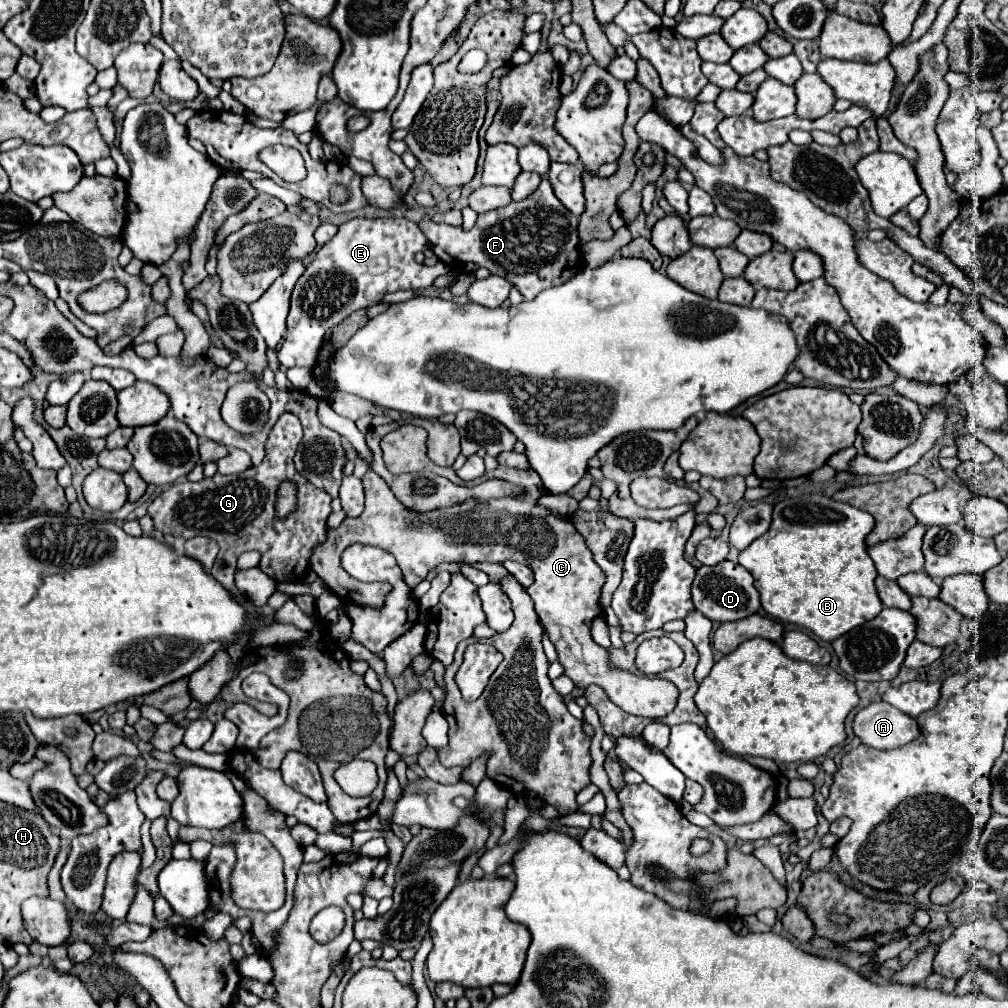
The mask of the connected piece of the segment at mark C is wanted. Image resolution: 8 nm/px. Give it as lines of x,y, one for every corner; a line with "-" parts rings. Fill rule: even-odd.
498,466
496,470
486,472
482,478
478,478
476,484
482,484
482,482
492,480
492,478
506,480
506,482
512,482
512,484
524,488
526,496
518,494
518,496
504,496
504,498
490,498
490,500
468,498
466,502
460,502
460,504
454,504
454,506
448,506
448,508
430,510
430,512
416,512
416,510
406,508
404,504
398,504
398,500
394,498
394,494
386,486
386,482
376,472
368,470
362,478
362,484
364,484
364,490
366,490
364,512
356,518
346,518
336,530
328,530
326,540
316,544
314,550
312,550
310,570
314,570
322,578
322,582
346,604
350,604
350,602
360,604
362,602
362,604
370,604
370,606
382,606
382,600
390,592
390,586
366,584
366,582
358,582
354,578
348,578
344,568
340,566
340,554
346,546
350,546
354,542
362,542
362,544
370,544
370,546
378,546
382,550
388,550
396,558
398,566
402,568
402,578
410,588
416,588
432,568
436,568
438,564
444,564
444,562
458,562
458,564
494,562
496,564
496,562
500,562
500,558
514,558
514,560
526,564
534,572
534,584
530,588
526,588
526,592
534,600
536,614
540,616
540,622
544,624
544,628
550,634
552,644
556,646
558,662
564,666
564,674
578,688
588,688
590,684
598,684
608,694
608,698
628,714
646,716
646,718
652,718
652,720
660,720
660,718
668,716
674,710
674,704
678,700
678,690
674,688
674,684
670,684
668,680
638,676
638,674
632,674
628,670
616,668
610,662
610,650
598,646
592,640
590,626
586,624
586,620
591,619
592,610
593,619
602,616
604,613
602,606
600,606
600,588
604,584
604,572
592,560
592,552
586,548
584,538
578,534
578,530
574,528
574,524
570,520
558,520
546,508
536,506
538,496
544,494
540,476
534,470
518,470
518,468
510,468
510,466

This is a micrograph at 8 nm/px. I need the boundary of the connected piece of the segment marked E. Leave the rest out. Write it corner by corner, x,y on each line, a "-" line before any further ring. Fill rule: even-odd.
354,218
340,224
338,234
318,250
316,258
294,286
286,322
286,338
278,350
278,362
286,368
310,368
314,366
324,334
352,312
378,304
388,292
432,286
438,276
448,272
448,266
436,264
428,268
416,264
414,254
426,248
426,236
416,222
406,218

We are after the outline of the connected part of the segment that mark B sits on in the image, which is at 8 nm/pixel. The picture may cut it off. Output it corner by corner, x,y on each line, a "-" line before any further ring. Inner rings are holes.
820,494
782,500
774,506
774,522
770,530
740,552
740,564
748,568
750,574
754,576
756,590
762,596
762,608
770,618
786,620
796,626
808,628
818,638
832,642
842,634
850,632
852,628
872,620
882,610
882,602
874,586
874,578
878,576
878,572
874,568
872,558
866,552
866,542
864,542
864,538
870,534
872,528
874,528
874,518
868,512
854,508
846,502
836,502
-
770,558
778,558
780,562
766,564
766,560

